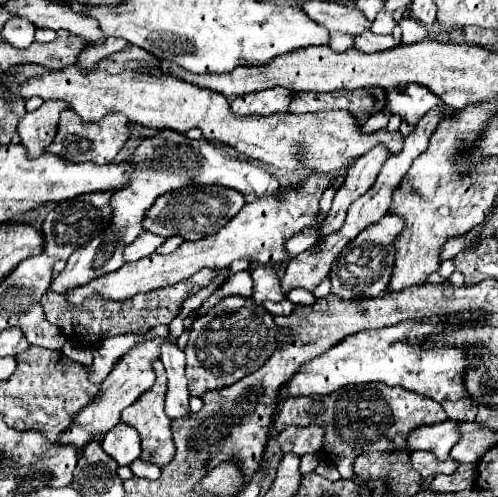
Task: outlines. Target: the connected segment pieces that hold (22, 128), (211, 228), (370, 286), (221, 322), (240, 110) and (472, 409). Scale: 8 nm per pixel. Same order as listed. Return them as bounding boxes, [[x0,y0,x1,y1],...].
[[18,102,68,156],[144,186,244,240],[332,214,404,298],[186,296,286,396],[230,88,292,116],[442,398,478,420]]

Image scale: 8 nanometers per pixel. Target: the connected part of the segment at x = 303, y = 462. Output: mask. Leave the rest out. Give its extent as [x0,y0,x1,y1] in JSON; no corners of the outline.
[300,454,320,474]

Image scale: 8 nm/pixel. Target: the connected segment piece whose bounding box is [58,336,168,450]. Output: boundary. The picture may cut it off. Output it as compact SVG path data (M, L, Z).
M154 336L154 338L142 340L126 356L122 356L118 364L112 368L112 372L106 376L106 380L102 382L102 390L96 396L96 400L92 400L86 408L82 408L74 416L72 428L64 430L58 436L58 440L62 444L74 444L78 450L82 450L88 442L94 440L94 436L102 438L110 428L114 428L120 422L120 412L126 406L134 404L140 398L140 394L144 394L156 382L156 370L152 368L152 364L160 360L160 344L164 344L164 340L168 340L168 336Z

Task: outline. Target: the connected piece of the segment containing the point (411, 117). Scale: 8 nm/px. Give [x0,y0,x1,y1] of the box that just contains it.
[388,84,442,126]

